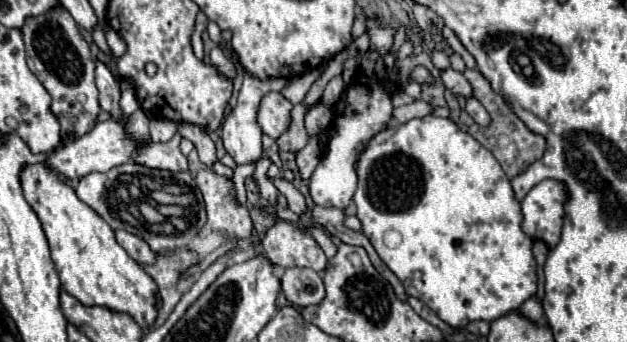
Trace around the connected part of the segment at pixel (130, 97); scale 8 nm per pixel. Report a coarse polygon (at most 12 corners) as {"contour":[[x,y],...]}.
{"contour":[[133,89],[122,91],[119,104],[127,116],[140,109]]}

